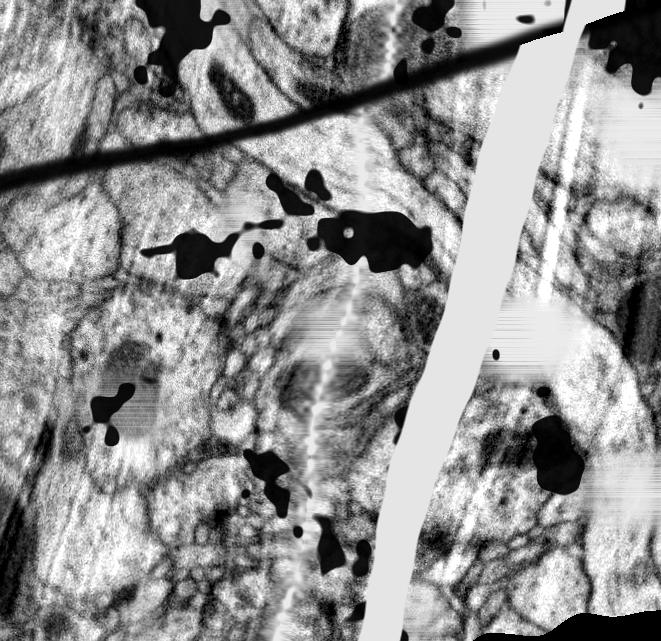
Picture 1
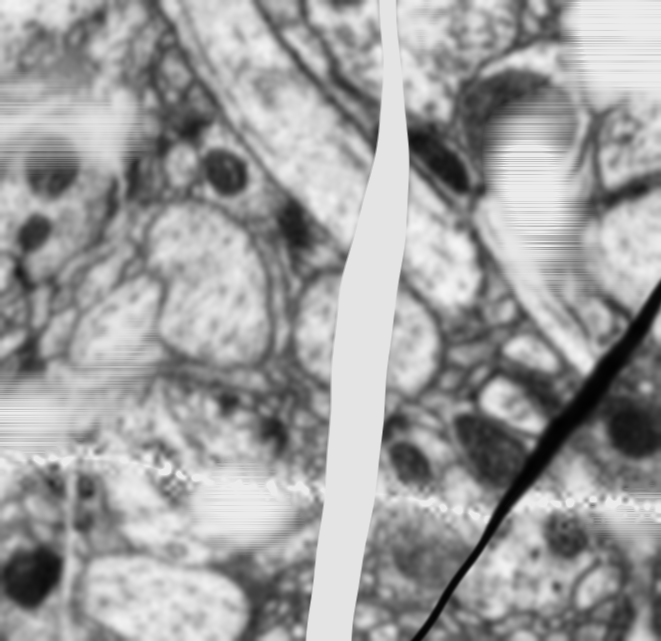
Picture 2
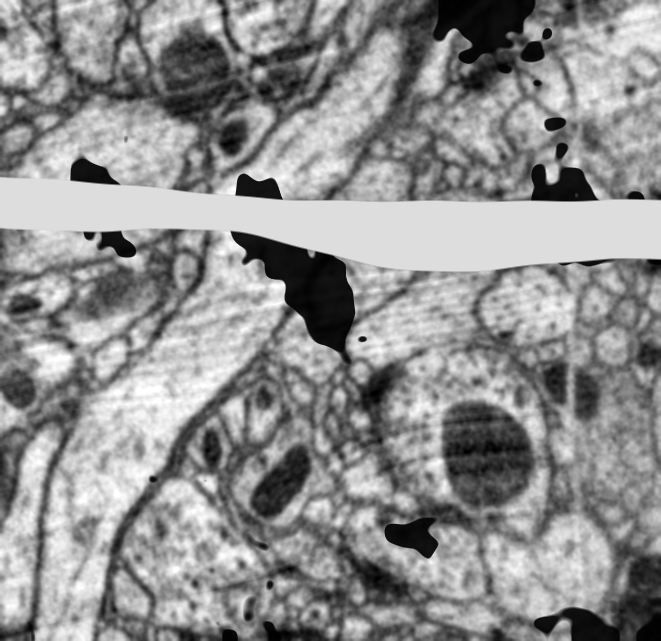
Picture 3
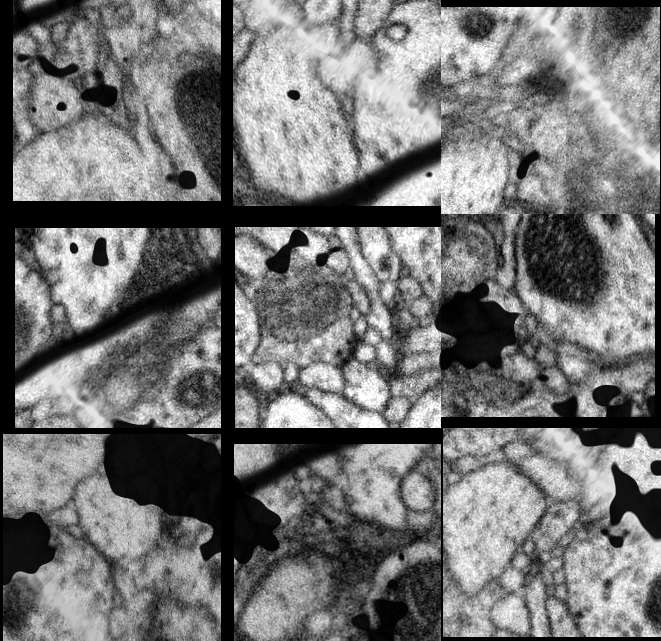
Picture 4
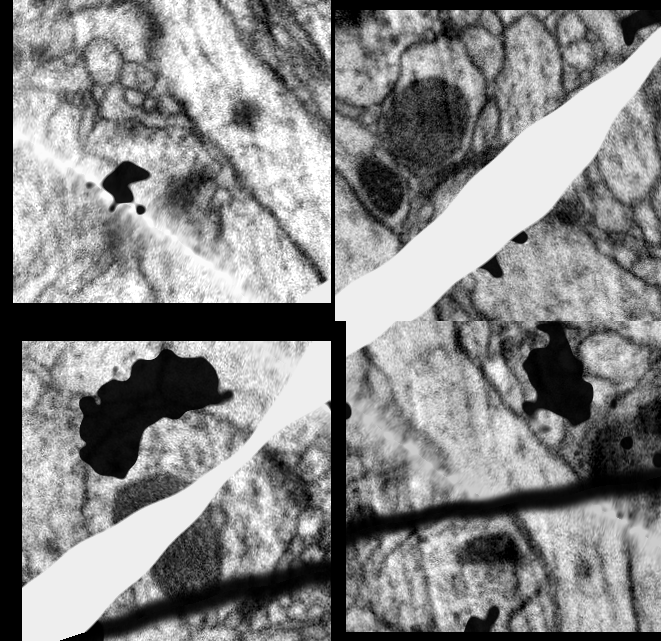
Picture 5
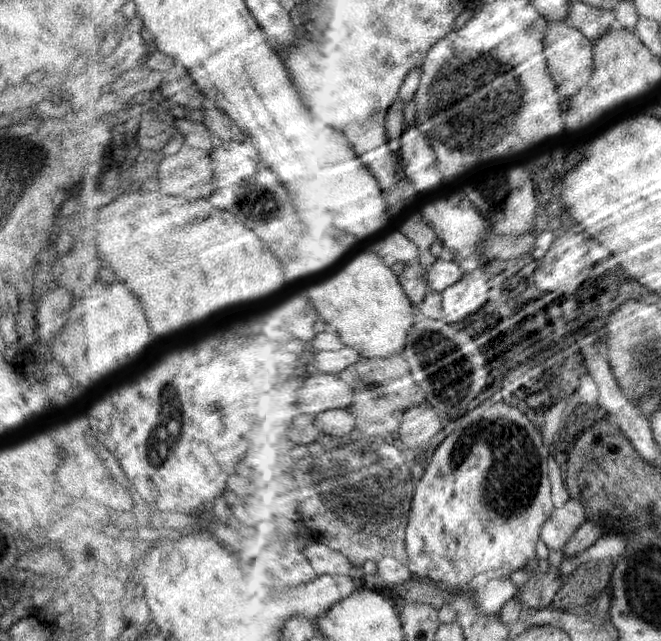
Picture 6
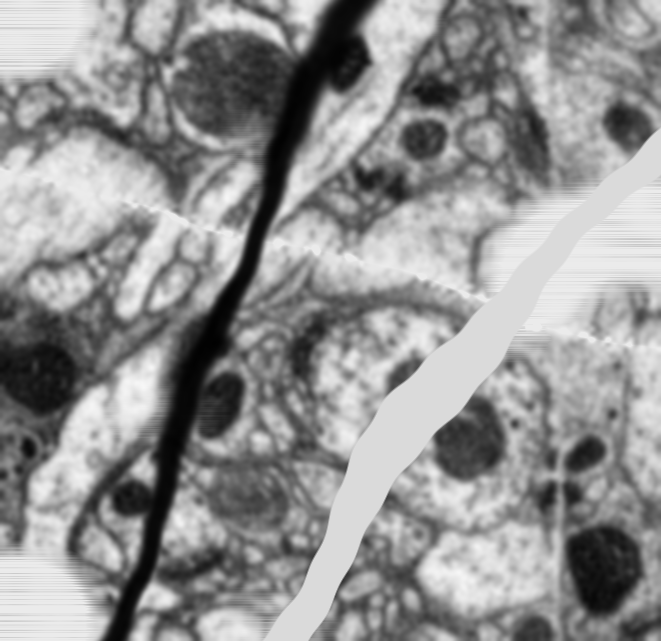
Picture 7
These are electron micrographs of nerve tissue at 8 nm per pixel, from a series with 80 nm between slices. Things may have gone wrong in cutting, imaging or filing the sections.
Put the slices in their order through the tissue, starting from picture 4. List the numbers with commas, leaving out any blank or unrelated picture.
4, 6, 2, 7, 1, 5, 3

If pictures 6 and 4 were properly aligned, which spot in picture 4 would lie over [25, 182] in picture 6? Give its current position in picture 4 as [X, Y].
[197, 130]

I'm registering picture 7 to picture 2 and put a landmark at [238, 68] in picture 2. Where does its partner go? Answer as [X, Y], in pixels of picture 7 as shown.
[377, 36]

